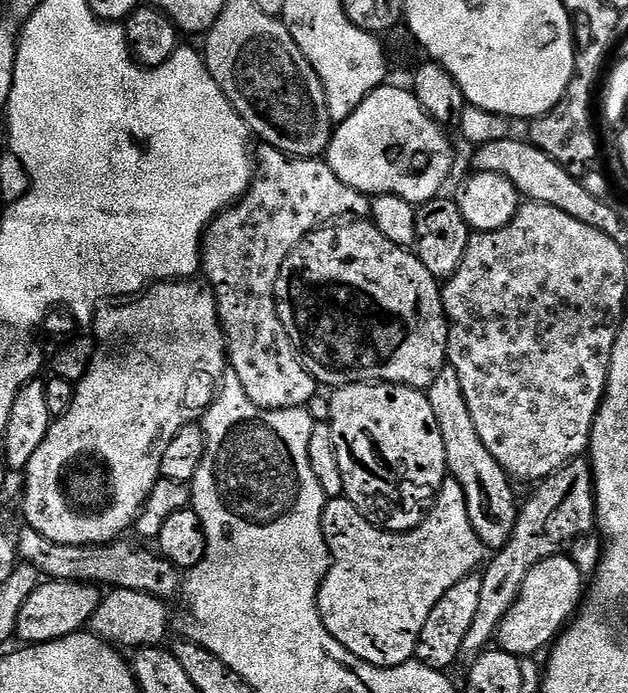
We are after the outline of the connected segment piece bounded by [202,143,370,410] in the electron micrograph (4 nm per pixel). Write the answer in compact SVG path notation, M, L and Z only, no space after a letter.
M261 143L259 147L257 147L254 152L252 185L249 186L241 200L236 201L231 208L227 208L226 211L221 212L220 215L208 225L205 231L202 241L202 276L205 276L203 279L207 281L212 289L212 293L216 296L216 309L220 315L220 324L224 327L230 370L238 378L238 382L242 382L242 390L246 390L246 398L250 398L250 402L254 402L254 406L265 408L266 410L308 408L312 401L317 399L318 392L316 391L318 391L318 385L316 379L302 366L300 356L292 345L292 339L288 337L286 330L282 326L282 318L276 309L276 283L278 282L278 274L282 270L282 262L286 262L289 254L292 253L307 236L318 228L323 228L336 222L339 216L348 216L344 218L367 217L370 212L370 200L364 193L354 190L350 186L346 186L346 182L342 182L342 178L338 178L334 174L332 167L323 159L295 160L293 157L287 156L285 152L279 152L276 148L270 147L269 144Z

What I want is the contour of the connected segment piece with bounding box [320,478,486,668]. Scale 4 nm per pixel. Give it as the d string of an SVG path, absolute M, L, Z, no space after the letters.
M451 478L445 480L444 486L440 490L440 495L435 498L434 507L423 525L423 532L424 537L421 540L408 540L412 538L405 538L403 535L393 534L383 528L374 527L347 498L328 500L325 503L324 537L328 540L330 563L326 578L320 587L320 617L328 633L338 642L342 642L342 646L346 646L346 650L350 650L350 654L354 654L362 662L366 662L375 668L400 668L415 657L416 647L420 645L420 635L426 626L426 622L432 617L432 613L443 602L445 596L449 595L453 589L459 587L460 584L465 583L471 577L468 575L479 566L480 555L485 555L486 549L481 544L478 534L470 522L470 510L466 510L466 494L457 480Z

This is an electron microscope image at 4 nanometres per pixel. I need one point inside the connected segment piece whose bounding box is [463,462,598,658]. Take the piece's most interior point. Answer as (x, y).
(566, 509)

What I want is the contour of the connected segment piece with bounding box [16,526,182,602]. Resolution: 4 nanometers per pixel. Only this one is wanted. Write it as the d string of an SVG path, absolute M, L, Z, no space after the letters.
M27 526L21 527L16 536L16 555L23 563L36 569L45 581L61 580L71 584L95 584L105 586L110 584L113 589L138 591L150 595L163 602L171 602L182 592L182 576L171 562L155 551L136 549L132 544L113 542L99 546L66 546L58 542L50 542L38 530Z

